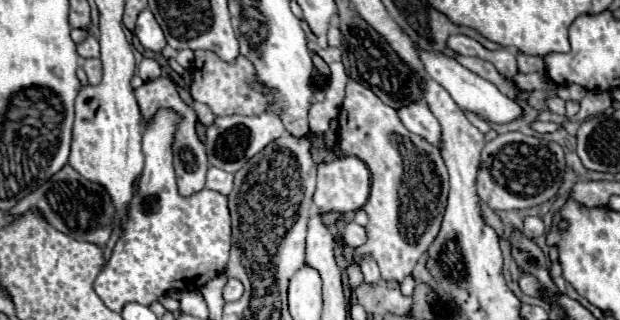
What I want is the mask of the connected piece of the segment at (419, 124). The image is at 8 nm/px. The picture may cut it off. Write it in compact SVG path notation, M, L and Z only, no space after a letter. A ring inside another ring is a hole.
M418 101L418 105L406 105L398 109L398 117L404 123L404 127L416 135L426 137L430 143L438 145L440 141L440 123L430 113L430 109Z

